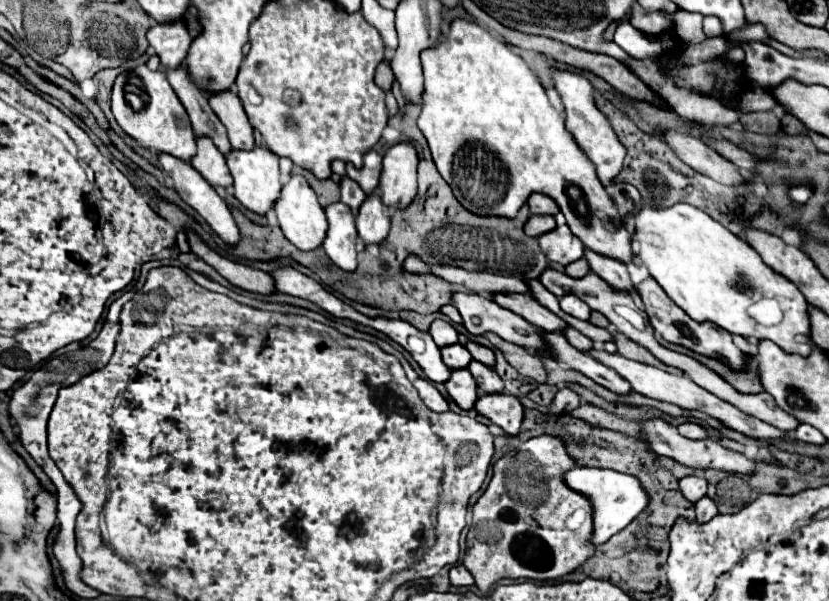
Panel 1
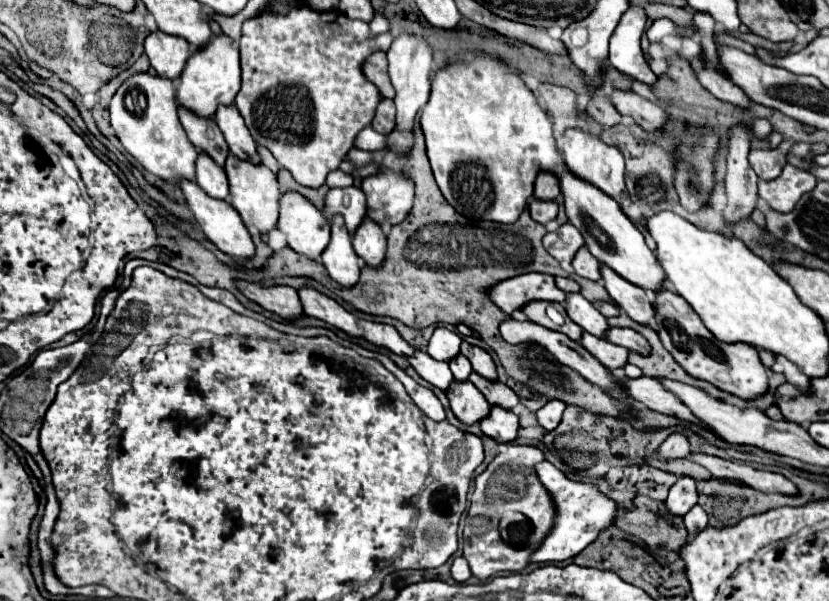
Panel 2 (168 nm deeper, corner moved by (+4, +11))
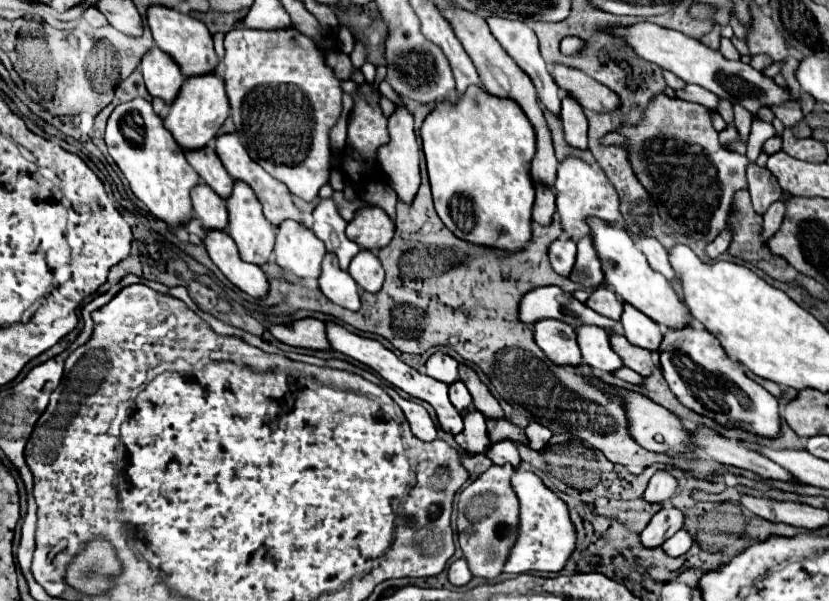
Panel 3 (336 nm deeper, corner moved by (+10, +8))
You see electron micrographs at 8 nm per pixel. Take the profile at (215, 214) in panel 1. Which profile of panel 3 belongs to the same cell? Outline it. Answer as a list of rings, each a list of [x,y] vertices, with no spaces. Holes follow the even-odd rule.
[[[205,231],[203,245],[211,261],[223,271],[223,275],[233,285],[237,285],[251,297],[263,297],[267,293],[265,273],[259,269],[259,265],[251,265],[239,257],[239,249],[235,249],[235,241],[227,231]]]

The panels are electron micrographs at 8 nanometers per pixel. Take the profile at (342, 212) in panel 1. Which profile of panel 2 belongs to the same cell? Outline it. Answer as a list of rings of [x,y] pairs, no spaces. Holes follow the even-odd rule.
[[[333,218],[331,224],[331,242],[325,248],[325,254],[321,254],[321,262],[329,272],[329,278],[335,280],[343,288],[353,288],[359,282],[361,262],[353,254],[349,232],[345,230],[345,224],[341,218]]]

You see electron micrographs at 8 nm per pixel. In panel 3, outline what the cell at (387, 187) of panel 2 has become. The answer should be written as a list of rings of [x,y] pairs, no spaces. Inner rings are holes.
[[[365,205],[365,207],[357,209],[355,217],[347,225],[347,237],[353,239],[355,243],[359,243],[359,247],[363,247],[363,249],[385,247],[393,239],[393,233],[395,233],[395,221],[377,205]]]

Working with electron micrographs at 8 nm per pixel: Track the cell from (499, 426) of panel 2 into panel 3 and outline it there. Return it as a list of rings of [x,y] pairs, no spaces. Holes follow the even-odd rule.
[[[499,441],[499,443],[493,443],[487,447],[487,457],[497,463],[497,465],[505,465],[505,463],[511,463],[511,465],[519,465],[521,457],[517,453],[517,447],[515,443],[511,441]]]

